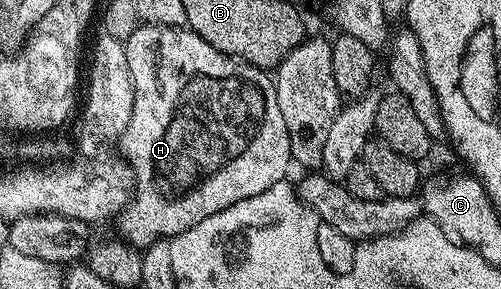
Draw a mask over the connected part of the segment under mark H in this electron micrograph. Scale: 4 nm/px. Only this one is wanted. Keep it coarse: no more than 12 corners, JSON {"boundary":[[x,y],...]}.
{"boundary":[[188,27],[124,41],[144,250],[286,179],[268,71]]}

